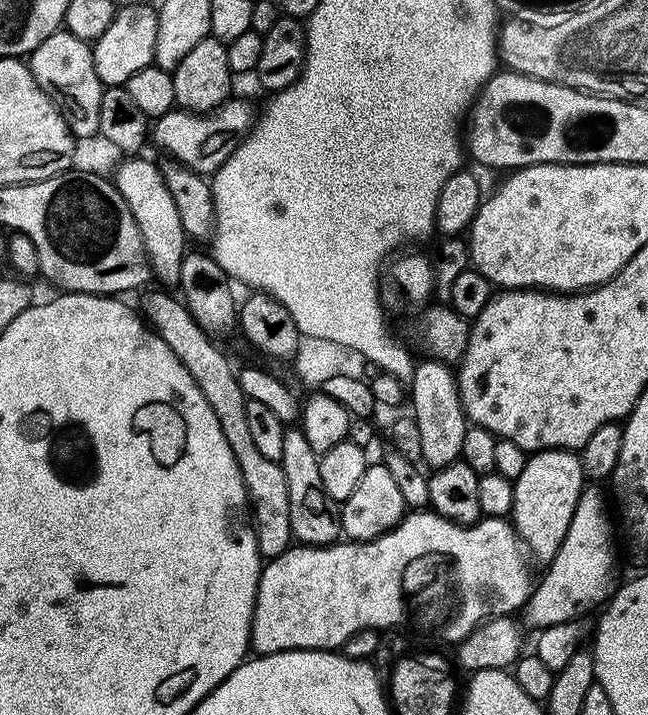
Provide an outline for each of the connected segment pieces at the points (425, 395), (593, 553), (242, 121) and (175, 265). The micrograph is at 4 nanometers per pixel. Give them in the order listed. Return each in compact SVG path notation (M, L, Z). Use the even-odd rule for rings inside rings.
M431 358L421 359L416 366L410 385L410 415L418 426L418 435L422 437L422 454L420 460L429 464L429 469L445 468L460 459L462 438L466 438L466 430L470 421L464 415L464 407L460 401L460 385L453 369Z
M587 485L580 492L578 506L558 554L550 561L548 574L535 583L528 596L527 607L536 608L537 629L549 628L559 622L579 619L582 613L604 603L615 595L616 552L614 550L614 524L606 510L606 500L599 485Z
M230 98L222 106L218 106L213 112L185 112L173 110L165 116L155 117L150 128L150 140L157 144L162 151L171 159L185 164L187 168L194 169L201 176L208 178L223 166L226 158L234 154L234 150L241 142L248 137L252 131L253 124L258 119L257 109L252 109L248 100L236 100Z
M124 158L116 168L114 183L117 190L126 198L126 206L130 206L130 214L134 214L134 222L138 222L138 230L142 234L144 249L148 255L148 265L152 267L152 275L164 284L179 285L182 258L186 251L186 237L182 230L182 222L178 218L178 209L174 206L174 198L170 190L166 190L166 182L162 178L159 167L148 160L140 158Z

